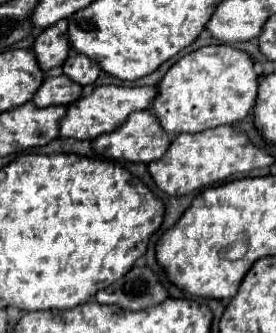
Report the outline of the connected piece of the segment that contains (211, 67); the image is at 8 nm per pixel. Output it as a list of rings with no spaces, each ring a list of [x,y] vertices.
[[[213,44],[183,56],[161,80],[159,96],[151,110],[169,134],[203,132],[221,124],[243,120],[255,106],[259,76],[253,70],[253,58],[237,48]]]

